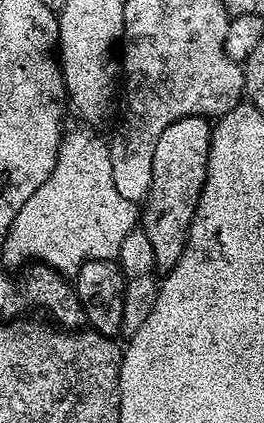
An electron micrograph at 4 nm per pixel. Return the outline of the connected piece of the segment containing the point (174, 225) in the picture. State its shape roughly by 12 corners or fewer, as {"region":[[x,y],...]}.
{"region":[[172,122],[152,154],[140,227],[170,272],[206,181],[212,124]]}

